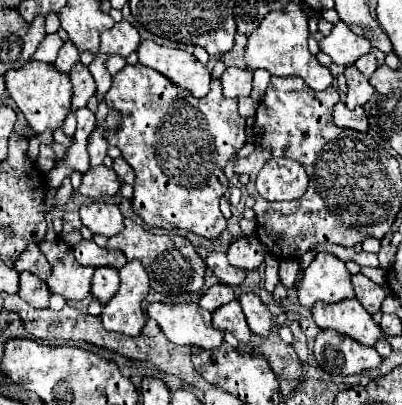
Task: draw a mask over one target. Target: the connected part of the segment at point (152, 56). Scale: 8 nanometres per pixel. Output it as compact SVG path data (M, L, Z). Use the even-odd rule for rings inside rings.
M144 40L138 46L138 56L144 66L150 66L168 76L174 84L190 90L192 96L202 98L210 92L211 72L190 52Z

